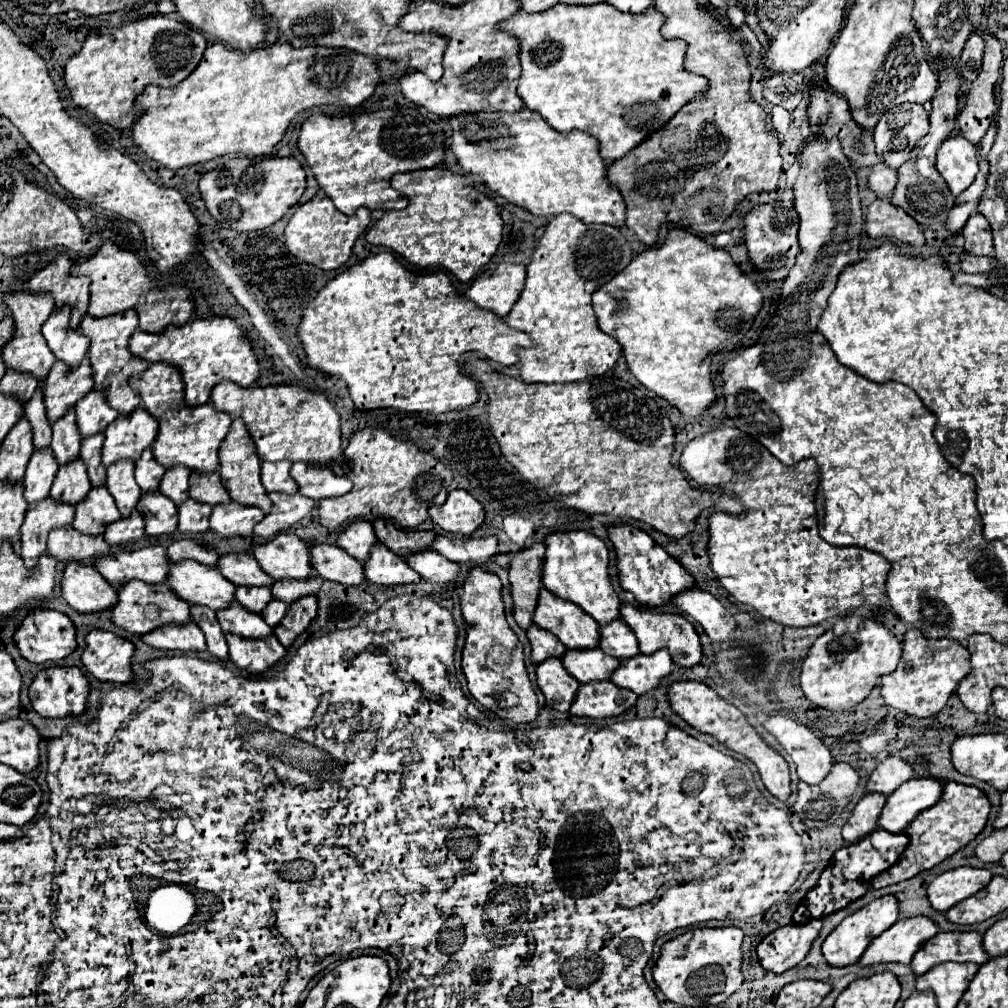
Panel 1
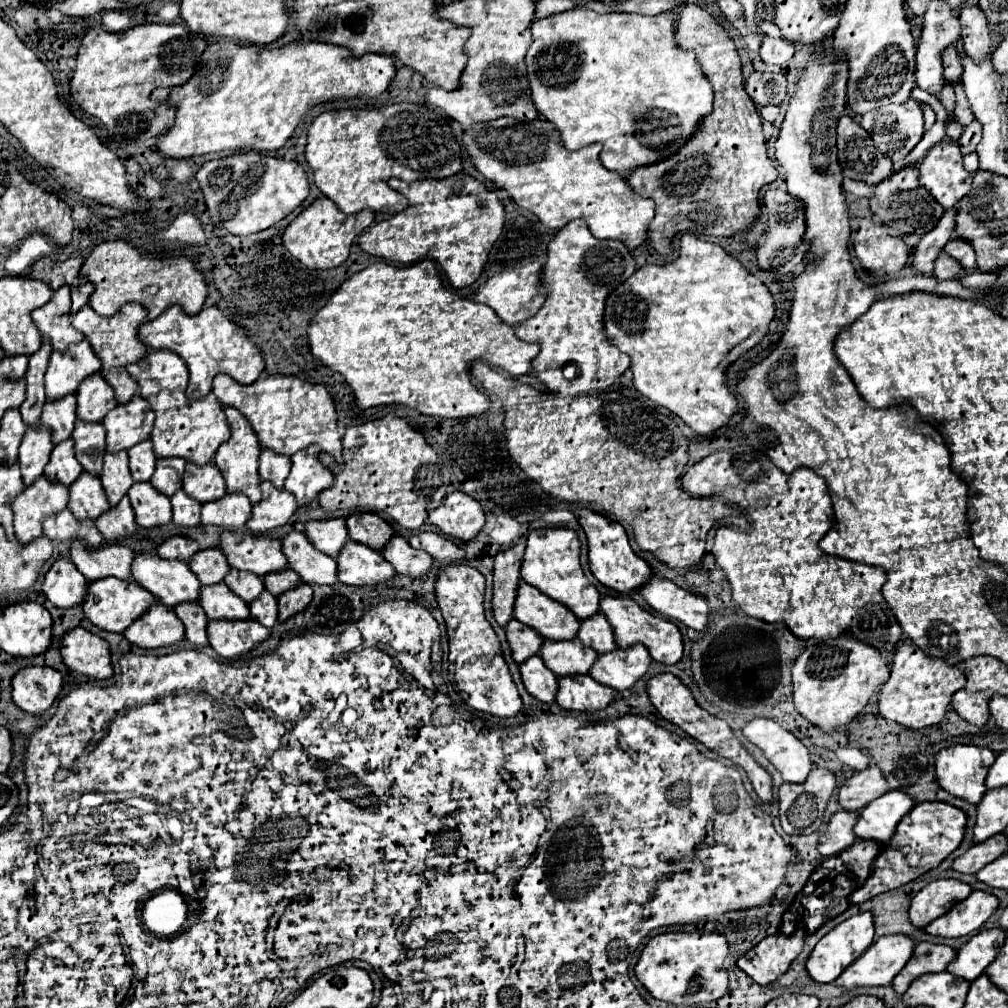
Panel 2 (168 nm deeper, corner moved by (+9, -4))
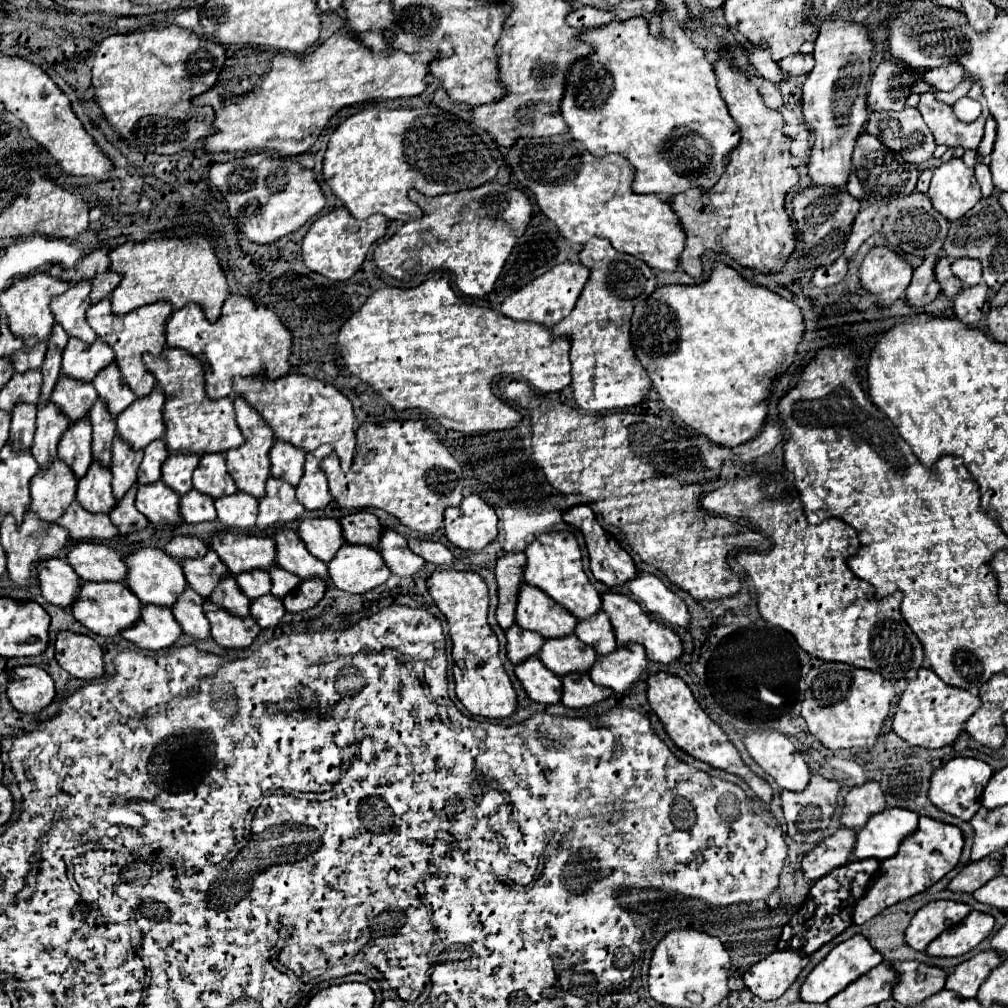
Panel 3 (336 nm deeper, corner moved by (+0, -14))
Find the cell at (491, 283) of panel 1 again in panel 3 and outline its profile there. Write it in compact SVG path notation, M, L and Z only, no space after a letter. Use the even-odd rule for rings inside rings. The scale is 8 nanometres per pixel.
M564 261L564 263L556 265L552 271L546 271L532 283L524 285L522 289L508 295L504 299L504 303L500 305L500 311L514 321L528 321L528 323L538 323L544 327L554 327L554 323L560 323L574 309L574 303L584 287L588 275L590 275L590 271L586 267L582 267L580 263Z

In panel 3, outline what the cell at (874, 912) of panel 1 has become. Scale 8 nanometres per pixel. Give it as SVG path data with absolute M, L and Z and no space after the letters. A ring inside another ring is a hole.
M854 935L846 941L842 941L840 945L836 945L806 977L800 997L804 1001L814 1001L814 1003L824 1003L830 1001L838 991L842 991L846 985L850 985L852 981L856 981L856 977L868 973L872 967L876 967L878 963L882 963L882 955L872 949L872 945L868 943L868 939L864 935Z

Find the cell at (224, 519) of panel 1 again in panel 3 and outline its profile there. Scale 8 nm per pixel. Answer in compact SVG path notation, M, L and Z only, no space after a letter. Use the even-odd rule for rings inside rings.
M234 493L226 499L216 499L218 521L226 529L248 531L256 525L256 503L258 499L246 493Z

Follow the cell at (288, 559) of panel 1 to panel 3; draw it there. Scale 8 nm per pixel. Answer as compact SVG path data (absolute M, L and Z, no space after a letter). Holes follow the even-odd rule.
M228 531L212 537L210 545L234 575L256 569L270 571L276 565L276 545L270 537Z

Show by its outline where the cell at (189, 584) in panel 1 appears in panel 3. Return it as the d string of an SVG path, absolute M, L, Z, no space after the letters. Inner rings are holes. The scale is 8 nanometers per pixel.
M140 549L126 557L128 563L128 587L144 605L160 605L172 607L178 597L188 589L188 581L184 577L184 569L178 561L168 557L160 549Z

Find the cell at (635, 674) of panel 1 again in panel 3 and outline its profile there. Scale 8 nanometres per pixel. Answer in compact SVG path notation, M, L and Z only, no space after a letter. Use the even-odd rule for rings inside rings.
M630 643L628 647L618 647L612 655L598 657L592 671L588 673L596 685L604 685L616 693L628 691L648 667L648 657L642 645Z

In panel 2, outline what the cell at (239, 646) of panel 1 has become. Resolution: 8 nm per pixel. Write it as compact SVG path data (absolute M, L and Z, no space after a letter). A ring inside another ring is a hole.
M209 621L209 645L227 659L233 659L269 637L269 629L259 621Z

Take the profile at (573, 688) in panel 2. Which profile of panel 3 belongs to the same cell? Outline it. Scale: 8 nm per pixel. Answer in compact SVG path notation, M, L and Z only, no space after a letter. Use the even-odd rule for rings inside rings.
M566 675L562 679L562 703L570 709L584 709L608 699L608 687L594 685L588 675Z

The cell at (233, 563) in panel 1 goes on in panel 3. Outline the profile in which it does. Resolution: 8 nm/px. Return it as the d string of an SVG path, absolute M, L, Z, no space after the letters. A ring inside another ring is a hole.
M208 551L202 559L184 559L182 569L184 575L188 577L188 585L204 599L216 589L216 585L224 577L230 575L228 567L214 551Z

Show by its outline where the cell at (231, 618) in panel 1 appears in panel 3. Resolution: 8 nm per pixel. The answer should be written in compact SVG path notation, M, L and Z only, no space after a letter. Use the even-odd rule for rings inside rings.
M230 575L220 587L216 587L216 591L208 597L208 601L224 611L228 611L230 615L236 617L250 617L250 601L246 599L246 595L236 587L234 577Z

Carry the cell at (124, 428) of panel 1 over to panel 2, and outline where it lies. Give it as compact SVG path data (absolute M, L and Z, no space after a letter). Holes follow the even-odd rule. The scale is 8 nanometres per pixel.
M141 395L111 409L111 413L103 417L107 429L107 451L117 453L147 441L153 429L153 417L155 413L151 411L151 405Z

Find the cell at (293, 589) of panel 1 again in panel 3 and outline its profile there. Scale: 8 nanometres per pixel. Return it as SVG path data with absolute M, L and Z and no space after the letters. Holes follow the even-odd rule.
M272 567L270 579L272 579L272 595L280 599L284 599L288 593L292 593L300 585L298 575L292 575L290 571L284 571L280 567Z

